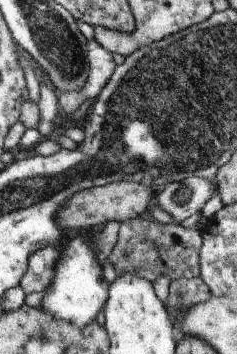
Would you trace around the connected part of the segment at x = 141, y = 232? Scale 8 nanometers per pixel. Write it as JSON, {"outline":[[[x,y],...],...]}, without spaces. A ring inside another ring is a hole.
{"outline":[[[142,217],[126,220],[121,223],[119,235],[109,256],[109,261],[116,268],[116,274],[137,276],[152,284],[161,275],[173,279],[191,279],[201,276],[199,254],[202,246],[201,230],[185,229],[174,222],[163,225],[154,221],[146,221]]]}

